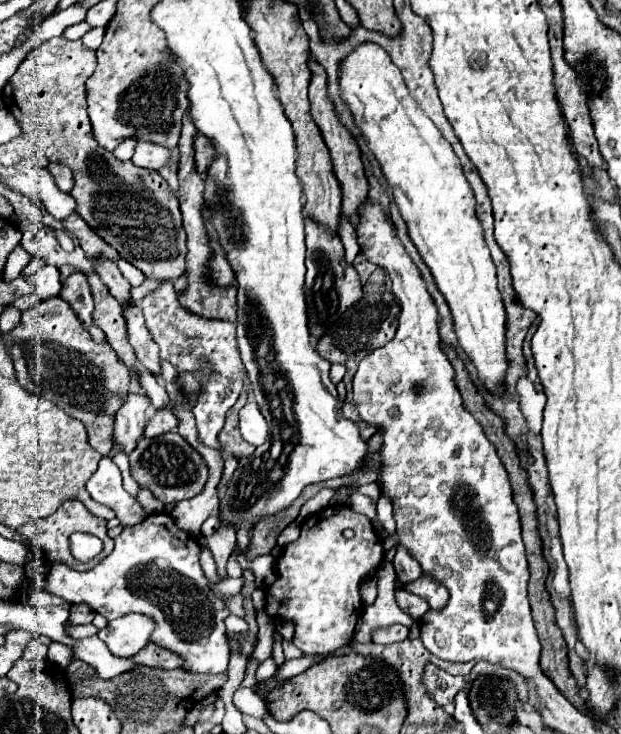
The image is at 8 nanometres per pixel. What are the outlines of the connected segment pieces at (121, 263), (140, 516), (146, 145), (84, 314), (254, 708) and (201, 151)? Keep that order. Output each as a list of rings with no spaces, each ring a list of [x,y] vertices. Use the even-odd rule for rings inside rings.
[[[119,258],[117,260],[117,266],[123,274],[125,274],[125,278],[133,284],[133,286],[139,286],[141,282],[143,282],[143,272],[139,270],[139,268],[135,268],[135,266],[131,266],[127,260],[123,260],[123,258]]]
[[[109,456],[99,460],[97,472],[87,482],[87,492],[93,500],[111,506],[123,526],[135,526],[147,518],[141,504],[123,490],[121,472]]]
[[[137,142],[135,146],[135,154],[131,158],[137,166],[141,168],[151,168],[151,170],[159,170],[167,160],[169,160],[169,150],[159,146],[159,144],[151,144],[151,142]]]
[[[73,272],[71,276],[67,276],[63,280],[63,286],[61,286],[61,292],[59,296],[63,300],[67,300],[71,304],[71,308],[75,310],[77,318],[81,320],[81,324],[87,328],[87,332],[101,344],[107,344],[107,336],[105,332],[95,326],[91,314],[93,314],[93,298],[91,298],[91,288],[89,288],[89,282],[87,278],[81,274],[81,272]]]
[[[237,688],[235,696],[233,696],[233,702],[243,714],[251,714],[255,718],[261,718],[267,710],[265,700],[261,696],[257,696],[253,692],[253,688]]]
[[[197,134],[195,136],[195,164],[197,164],[197,172],[201,176],[205,176],[211,160],[213,160],[213,146],[211,146],[211,142],[205,136]]]

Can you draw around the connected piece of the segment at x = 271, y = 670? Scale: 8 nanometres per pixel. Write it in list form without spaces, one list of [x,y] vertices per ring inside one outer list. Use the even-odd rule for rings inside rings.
[[[265,660],[265,662],[261,662],[259,666],[257,666],[256,670],[256,679],[268,679],[271,678],[275,674],[277,670],[277,664],[275,664],[274,660]]]

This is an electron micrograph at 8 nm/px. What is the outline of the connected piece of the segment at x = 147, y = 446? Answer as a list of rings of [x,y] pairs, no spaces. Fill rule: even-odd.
[[[177,432],[139,440],[129,464],[133,480],[139,482],[141,488],[147,488],[163,504],[193,498],[203,490],[207,482],[207,466],[201,462],[201,454]]]

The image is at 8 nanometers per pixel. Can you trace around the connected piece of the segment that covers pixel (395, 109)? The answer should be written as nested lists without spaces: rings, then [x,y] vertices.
[[[363,42],[355,46],[339,62],[339,96],[345,102],[345,106],[351,110],[353,122],[361,130],[369,150],[375,154],[381,172],[387,180],[387,186],[393,194],[393,200],[407,224],[409,238],[419,250],[423,262],[429,266],[439,292],[445,296],[449,304],[459,346],[471,358],[483,386],[495,396],[505,394],[503,380],[509,368],[505,354],[507,314],[503,308],[501,294],[497,290],[495,264],[483,240],[483,228],[475,216],[475,196],[471,192],[471,186],[467,184],[457,154],[453,152],[451,144],[441,136],[441,132],[435,128],[435,124],[431,124],[431,118],[425,116],[425,112],[415,104],[415,100],[411,100],[411,94],[407,92],[407,84],[399,68],[395,68],[387,52],[383,52],[383,48],[373,42]]]

